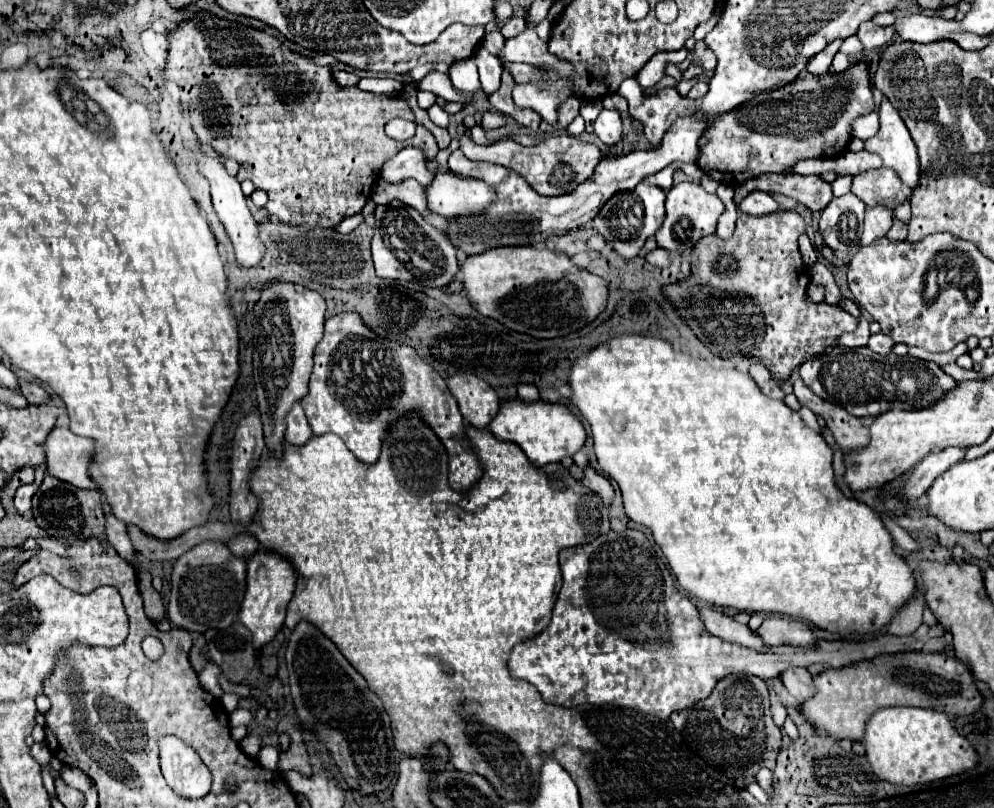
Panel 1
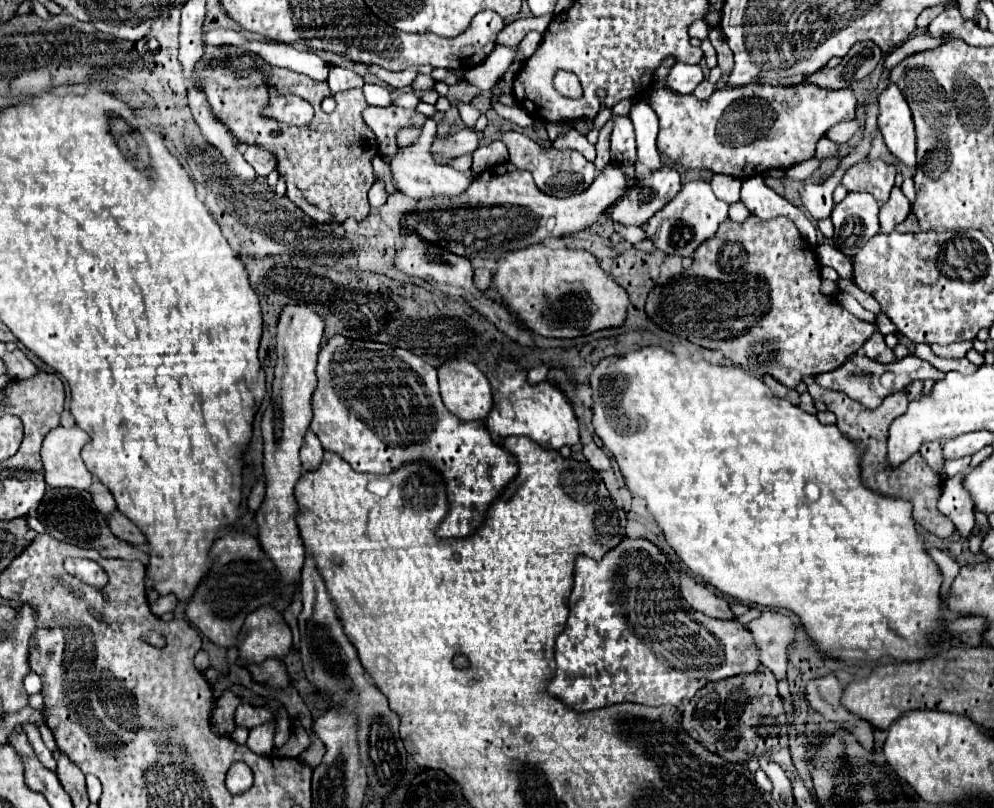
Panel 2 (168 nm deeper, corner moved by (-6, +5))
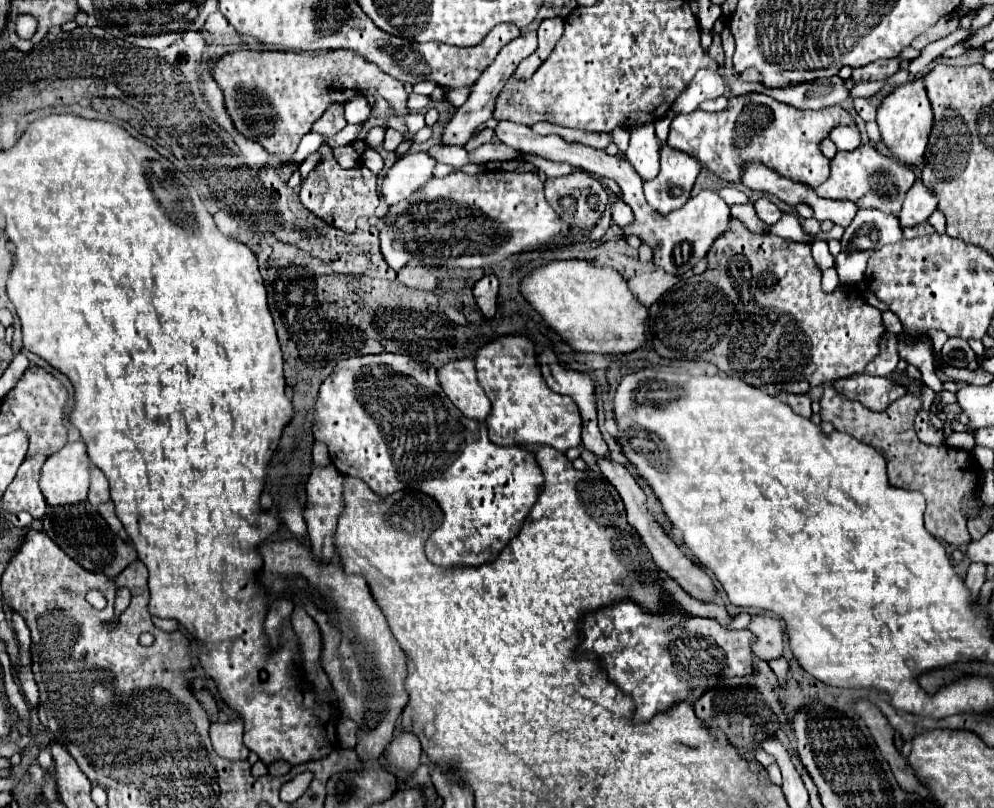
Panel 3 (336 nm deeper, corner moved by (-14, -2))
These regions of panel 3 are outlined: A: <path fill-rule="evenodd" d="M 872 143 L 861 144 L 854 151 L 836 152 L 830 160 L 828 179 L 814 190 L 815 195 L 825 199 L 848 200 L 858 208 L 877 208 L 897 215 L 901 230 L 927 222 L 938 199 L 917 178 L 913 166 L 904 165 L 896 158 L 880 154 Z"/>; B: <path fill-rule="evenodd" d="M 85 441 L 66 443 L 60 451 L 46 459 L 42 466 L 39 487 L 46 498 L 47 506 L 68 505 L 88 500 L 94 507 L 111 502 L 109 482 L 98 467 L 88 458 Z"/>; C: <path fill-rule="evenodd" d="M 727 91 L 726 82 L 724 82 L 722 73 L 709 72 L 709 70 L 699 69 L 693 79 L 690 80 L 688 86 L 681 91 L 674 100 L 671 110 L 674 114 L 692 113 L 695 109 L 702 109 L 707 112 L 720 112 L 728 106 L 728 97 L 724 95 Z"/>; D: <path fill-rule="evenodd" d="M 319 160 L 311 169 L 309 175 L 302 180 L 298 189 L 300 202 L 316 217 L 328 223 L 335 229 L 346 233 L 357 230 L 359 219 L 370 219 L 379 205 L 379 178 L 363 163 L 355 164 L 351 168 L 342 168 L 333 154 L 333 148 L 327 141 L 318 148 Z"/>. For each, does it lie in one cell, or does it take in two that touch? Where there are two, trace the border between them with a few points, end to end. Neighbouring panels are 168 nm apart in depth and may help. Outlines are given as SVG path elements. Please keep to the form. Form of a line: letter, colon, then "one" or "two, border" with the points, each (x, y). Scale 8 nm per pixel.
A: two, border (917, 178), (905, 192), (897, 214)
B: two, border (91, 464), (89, 482), (87, 499)
C: two, border (723, 94), (704, 100), (699, 107)
D: one

